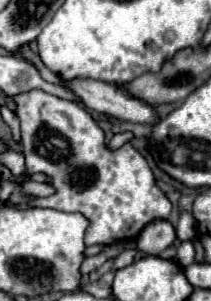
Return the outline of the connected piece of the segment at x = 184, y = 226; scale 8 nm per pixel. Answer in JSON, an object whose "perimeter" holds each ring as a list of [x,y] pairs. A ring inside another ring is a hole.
{"perimeter":[[[180,212],[180,220],[176,226],[176,234],[180,240],[188,240],[194,236],[194,218],[188,212]]]}

